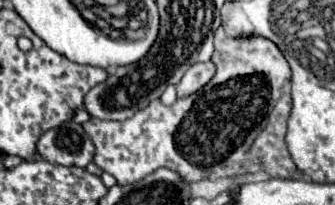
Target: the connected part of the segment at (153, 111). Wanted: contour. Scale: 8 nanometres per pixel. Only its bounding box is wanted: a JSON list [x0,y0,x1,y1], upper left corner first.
[82,28,296,186]

